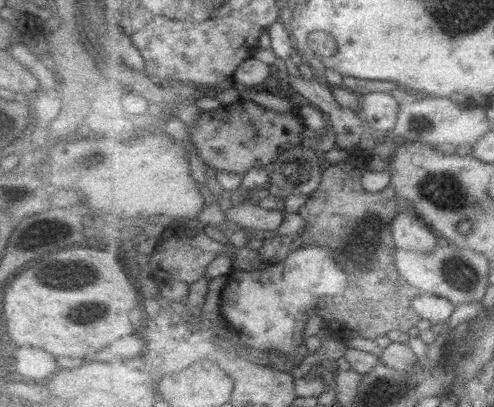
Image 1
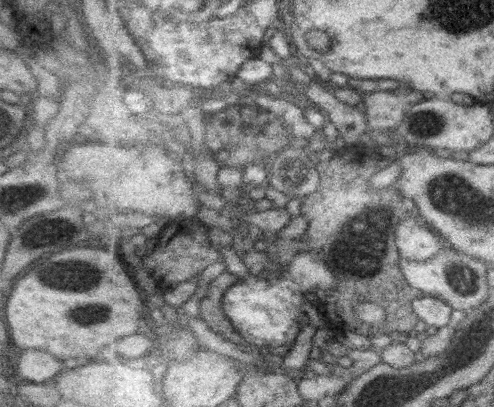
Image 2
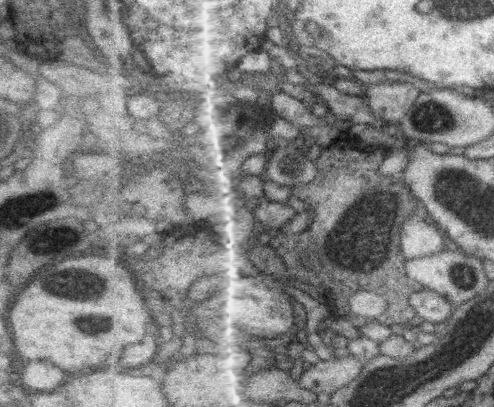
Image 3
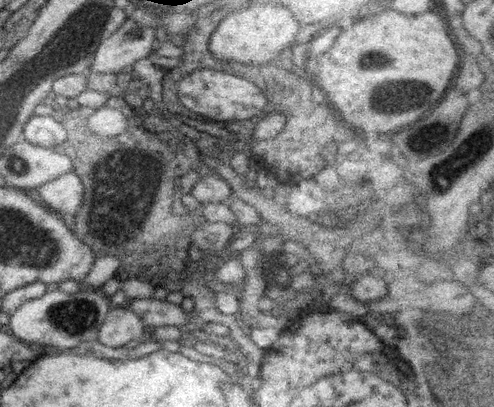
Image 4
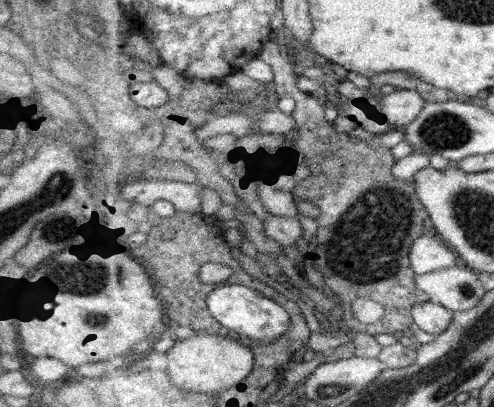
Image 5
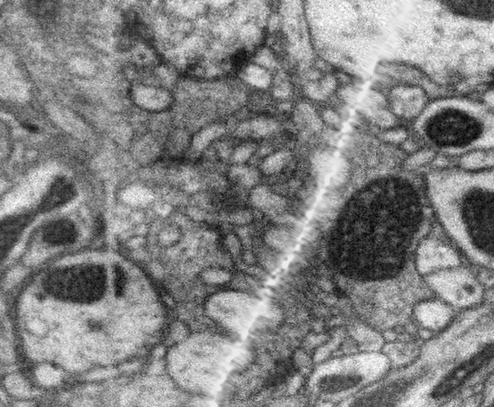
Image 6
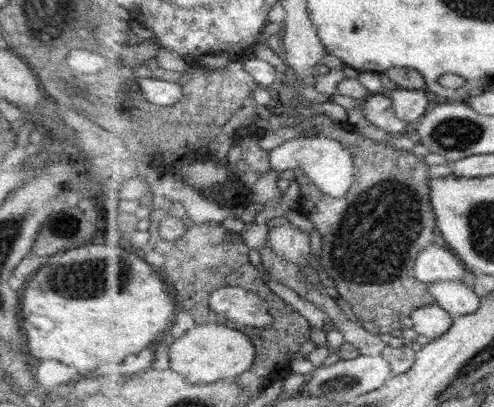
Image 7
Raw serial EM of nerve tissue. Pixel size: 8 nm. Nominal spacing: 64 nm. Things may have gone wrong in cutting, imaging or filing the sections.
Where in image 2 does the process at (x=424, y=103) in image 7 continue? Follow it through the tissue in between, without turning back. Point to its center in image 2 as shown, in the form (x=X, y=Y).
(x=384, y=110)

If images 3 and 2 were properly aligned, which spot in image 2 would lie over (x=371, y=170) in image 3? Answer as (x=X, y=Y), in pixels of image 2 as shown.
(x=372, y=178)

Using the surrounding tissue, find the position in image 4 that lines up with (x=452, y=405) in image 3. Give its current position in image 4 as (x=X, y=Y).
(x=3, y=40)

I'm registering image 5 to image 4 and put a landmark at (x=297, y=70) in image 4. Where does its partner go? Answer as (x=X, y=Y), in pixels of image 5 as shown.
(x=171, y=324)

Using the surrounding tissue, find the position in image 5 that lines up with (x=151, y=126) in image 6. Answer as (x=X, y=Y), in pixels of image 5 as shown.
(x=153, y=121)

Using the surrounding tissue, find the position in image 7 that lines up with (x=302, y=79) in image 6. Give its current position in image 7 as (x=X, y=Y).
(x=304, y=74)

